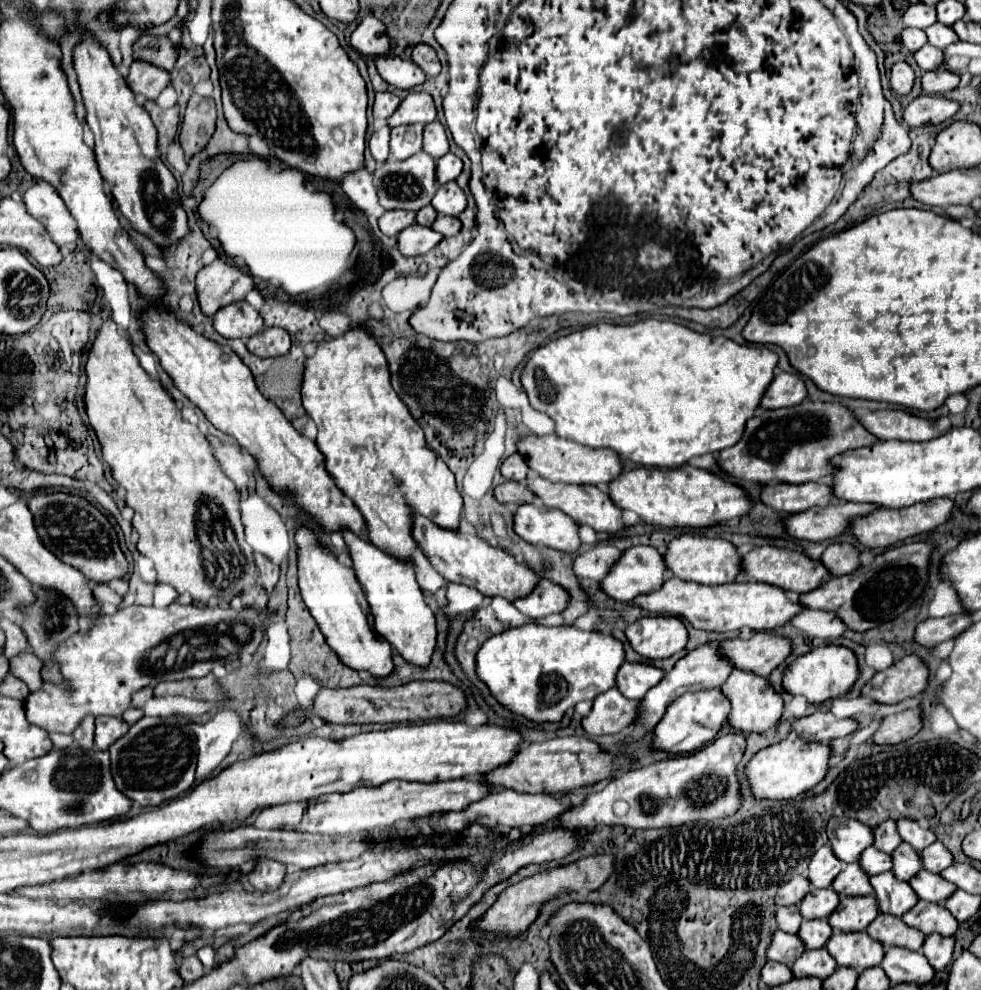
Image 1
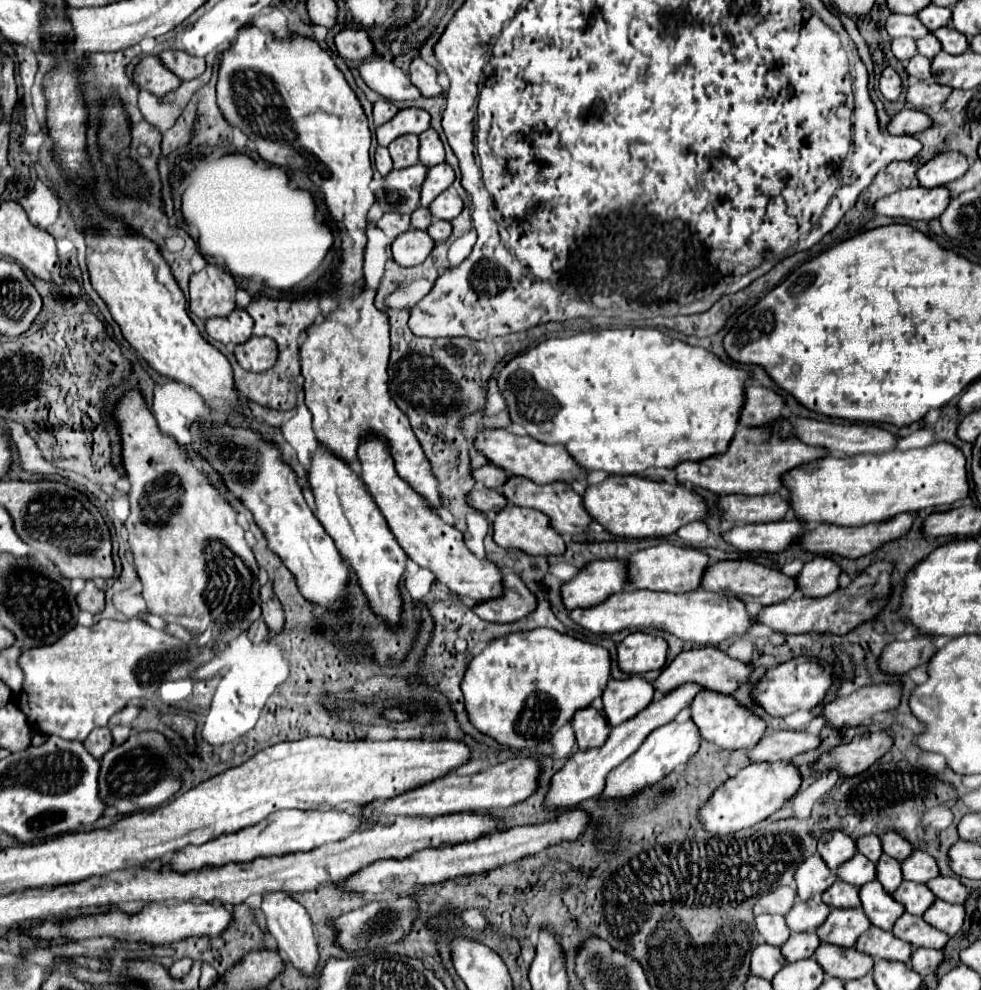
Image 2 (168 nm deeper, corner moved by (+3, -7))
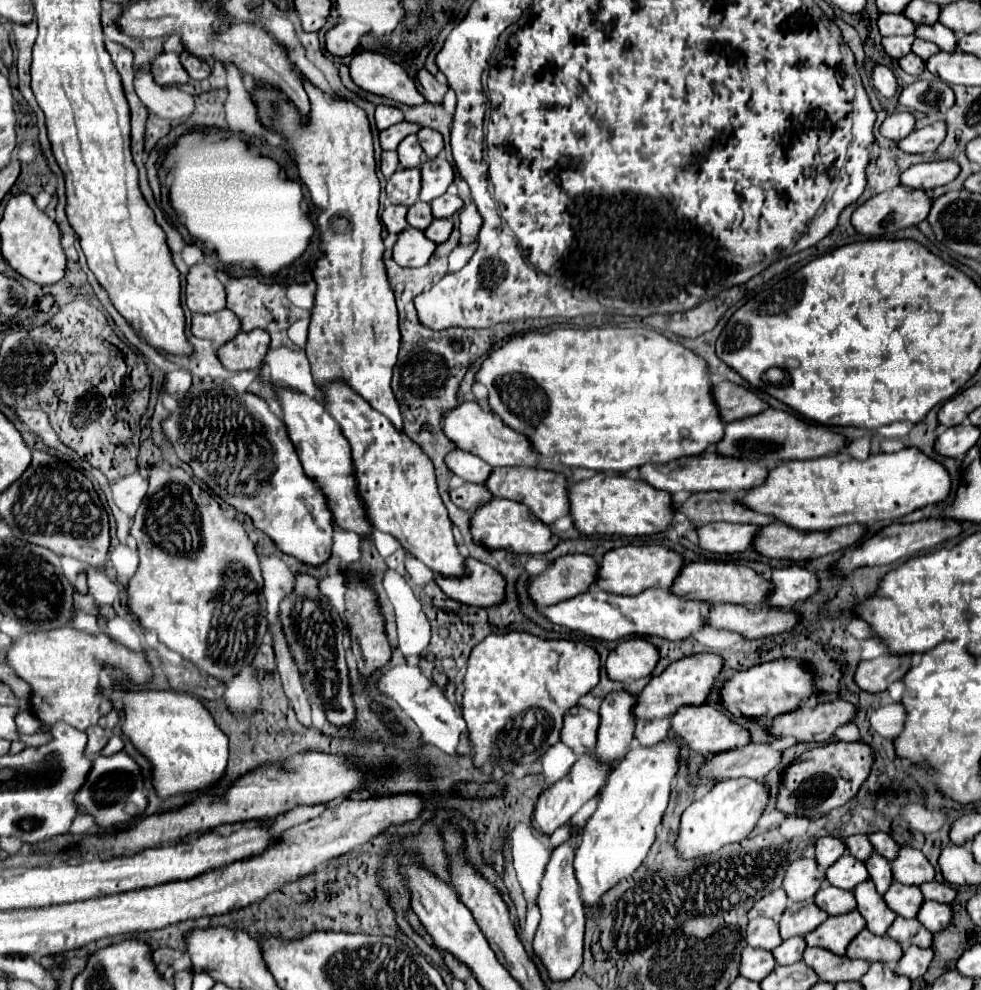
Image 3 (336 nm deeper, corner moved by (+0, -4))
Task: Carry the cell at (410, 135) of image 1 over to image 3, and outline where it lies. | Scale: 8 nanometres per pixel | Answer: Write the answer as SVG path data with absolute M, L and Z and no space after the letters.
M414 134L406 136L406 138L400 142L400 146L398 146L396 152L398 152L398 158L400 158L400 166L402 166L402 168L414 168L414 166L420 164L422 148L420 148L420 144L418 144L418 140L416 140Z

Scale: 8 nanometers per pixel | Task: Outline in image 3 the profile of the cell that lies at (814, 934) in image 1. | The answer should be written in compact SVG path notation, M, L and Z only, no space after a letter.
M788 938L784 940L780 946L776 946L772 950L772 956L776 960L778 966L788 966L788 964L794 964L794 962L800 962L802 960L802 952L804 952L806 944L804 944L804 938Z

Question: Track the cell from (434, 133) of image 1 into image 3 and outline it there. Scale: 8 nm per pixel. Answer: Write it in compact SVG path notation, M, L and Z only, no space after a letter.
M420 128L416 136L418 136L418 142L420 142L420 146L422 146L422 150L424 150L424 154L428 158L438 156L438 152L444 148L442 134L436 132L436 130L432 130L432 128Z

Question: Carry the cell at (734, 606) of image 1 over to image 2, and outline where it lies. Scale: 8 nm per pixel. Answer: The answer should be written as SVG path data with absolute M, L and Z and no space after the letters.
M649 589L637 591L623 591L611 595L605 603L591 607L591 609L573 609L571 619L583 625L593 633L617 633L621 629L635 629L635 627L657 627L661 631L669 631L683 641L699 643L699 645L715 645L725 639L745 637L749 629L757 623L757 617L751 615L743 601L731 599L725 593L711 593L711 591L691 591L685 595L677 593L659 593Z

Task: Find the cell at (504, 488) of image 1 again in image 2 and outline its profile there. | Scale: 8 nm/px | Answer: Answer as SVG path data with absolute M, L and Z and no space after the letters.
M477 487L469 493L469 505L481 513L499 513L507 505L507 497L501 491Z

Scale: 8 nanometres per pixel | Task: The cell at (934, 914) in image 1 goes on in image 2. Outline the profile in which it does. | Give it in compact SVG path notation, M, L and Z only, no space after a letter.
M903 913L897 919L897 923L893 927L893 935L911 943L915 949L917 947L943 949L949 941L949 935L945 935L945 931L935 929L921 915L911 915L911 913Z

